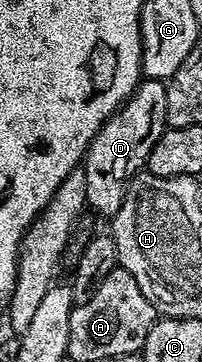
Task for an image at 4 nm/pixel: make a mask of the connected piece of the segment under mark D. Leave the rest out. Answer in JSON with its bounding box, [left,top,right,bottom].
[82,78,168,216]

